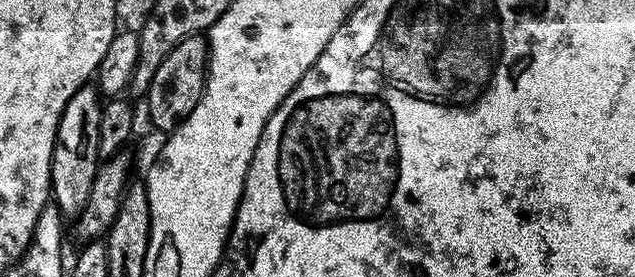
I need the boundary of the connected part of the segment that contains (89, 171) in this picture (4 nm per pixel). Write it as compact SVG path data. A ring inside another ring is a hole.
M96 85L80 86L67 100L59 128L55 132L55 144L51 152L51 191L52 205L59 208L62 219L75 220L91 196L91 184L95 184L97 167L101 165L99 156L99 116L103 105L102 95Z

